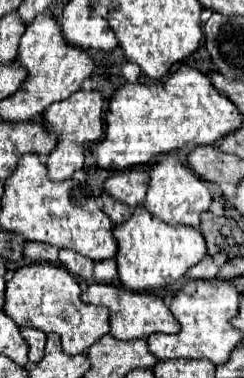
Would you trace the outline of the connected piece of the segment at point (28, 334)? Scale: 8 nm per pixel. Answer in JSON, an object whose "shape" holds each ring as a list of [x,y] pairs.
{"shape":[[[20,328],[20,334],[30,346],[30,352],[28,352],[30,362],[38,362],[38,358],[42,358],[42,350],[44,350],[44,344],[46,344],[46,334],[36,330],[36,328]]]}

